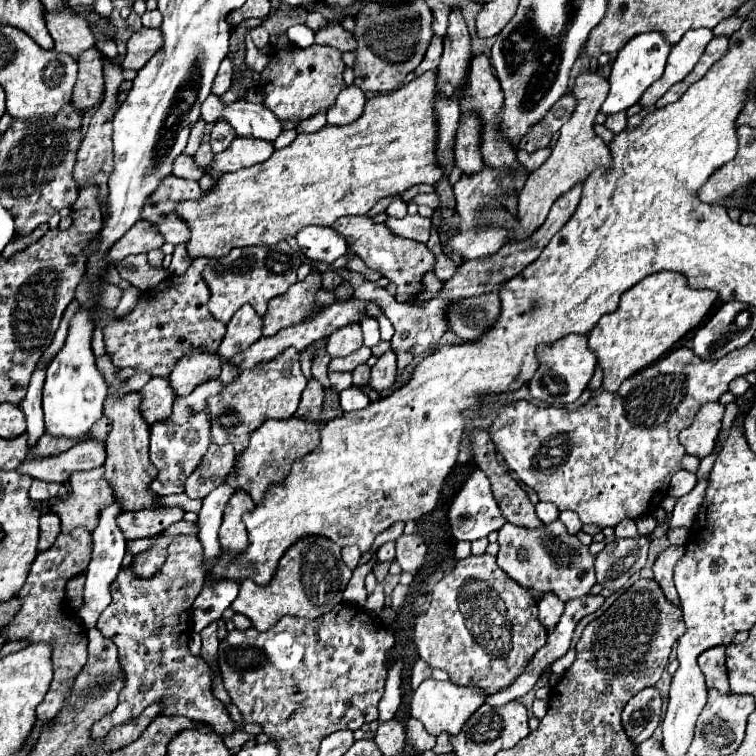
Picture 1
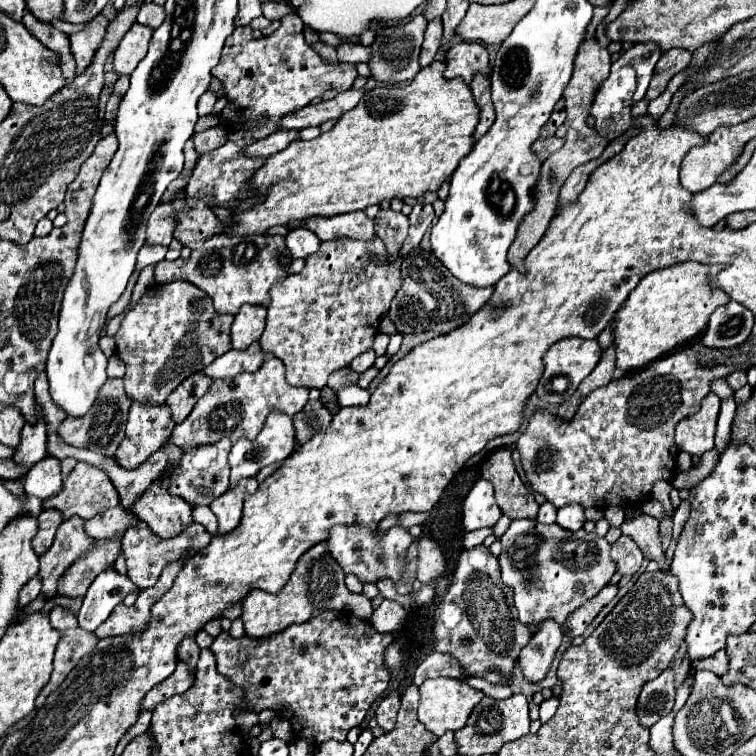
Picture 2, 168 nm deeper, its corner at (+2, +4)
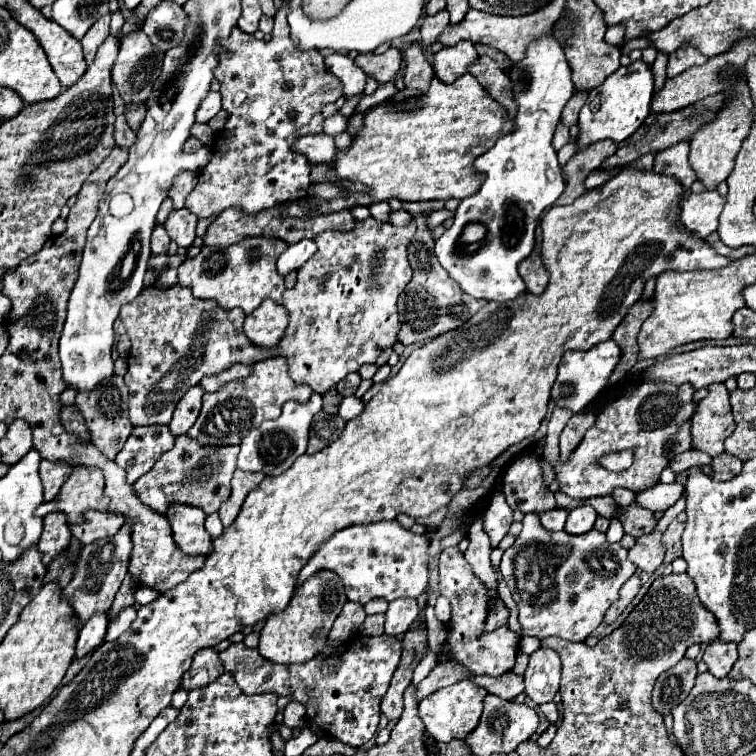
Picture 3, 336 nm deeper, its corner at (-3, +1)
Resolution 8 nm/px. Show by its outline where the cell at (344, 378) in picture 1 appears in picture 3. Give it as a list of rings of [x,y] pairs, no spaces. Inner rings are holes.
[[[352,372],[352,374],[348,374],[346,378],[342,378],[342,380],[336,384],[336,390],[338,390],[342,396],[350,396],[350,394],[354,394],[354,392],[358,390],[360,382],[362,382],[360,374],[358,374],[358,372]]]

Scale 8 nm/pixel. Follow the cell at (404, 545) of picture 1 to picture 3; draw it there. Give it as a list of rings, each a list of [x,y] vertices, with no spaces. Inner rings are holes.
[[[446,548],[438,558],[438,592],[452,604],[452,628],[448,638],[452,658],[464,664],[470,674],[502,676],[504,672],[512,670],[518,644],[516,634],[508,628],[498,628],[490,634],[482,632],[482,624],[486,620],[486,590],[482,588],[482,582],[474,576],[470,564],[464,560],[464,554],[458,548]]]

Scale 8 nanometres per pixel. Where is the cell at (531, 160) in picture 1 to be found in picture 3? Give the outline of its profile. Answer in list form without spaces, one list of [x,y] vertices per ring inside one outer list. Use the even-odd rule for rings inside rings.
[[[558,126],[556,128],[556,132],[554,132],[554,140],[552,140],[552,146],[554,146],[554,150],[558,152],[564,144],[568,144],[570,142],[570,134],[568,134],[568,128],[566,126]]]

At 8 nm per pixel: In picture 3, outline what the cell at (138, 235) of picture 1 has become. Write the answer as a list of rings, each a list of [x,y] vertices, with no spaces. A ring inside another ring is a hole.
[[[180,208],[180,210],[172,210],[170,216],[164,222],[164,230],[168,232],[170,240],[174,240],[178,246],[188,248],[194,240],[194,228],[196,228],[198,218],[194,214],[188,212],[188,208]]]

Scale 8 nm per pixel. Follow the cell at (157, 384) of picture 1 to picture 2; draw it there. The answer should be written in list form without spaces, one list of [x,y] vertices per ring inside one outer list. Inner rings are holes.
[[[133,403],[125,437],[119,443],[119,449],[115,451],[117,463],[123,469],[135,469],[171,437],[173,427],[175,423],[167,405],[153,407]]]

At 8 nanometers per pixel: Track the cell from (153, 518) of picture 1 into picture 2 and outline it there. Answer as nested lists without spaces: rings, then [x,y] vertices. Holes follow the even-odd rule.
[[[117,505],[85,521],[85,533],[89,533],[89,537],[93,539],[119,539],[135,523],[137,517],[133,513],[127,513],[121,505]]]

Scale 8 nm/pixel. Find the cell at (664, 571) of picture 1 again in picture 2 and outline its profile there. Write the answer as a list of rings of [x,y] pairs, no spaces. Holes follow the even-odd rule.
[[[639,515],[635,519],[629,519],[621,525],[623,535],[631,537],[639,549],[643,551],[643,555],[647,559],[653,559],[659,563],[659,567],[663,571],[667,571],[665,567],[665,553],[661,549],[661,537],[659,537],[659,521],[651,515]]]

